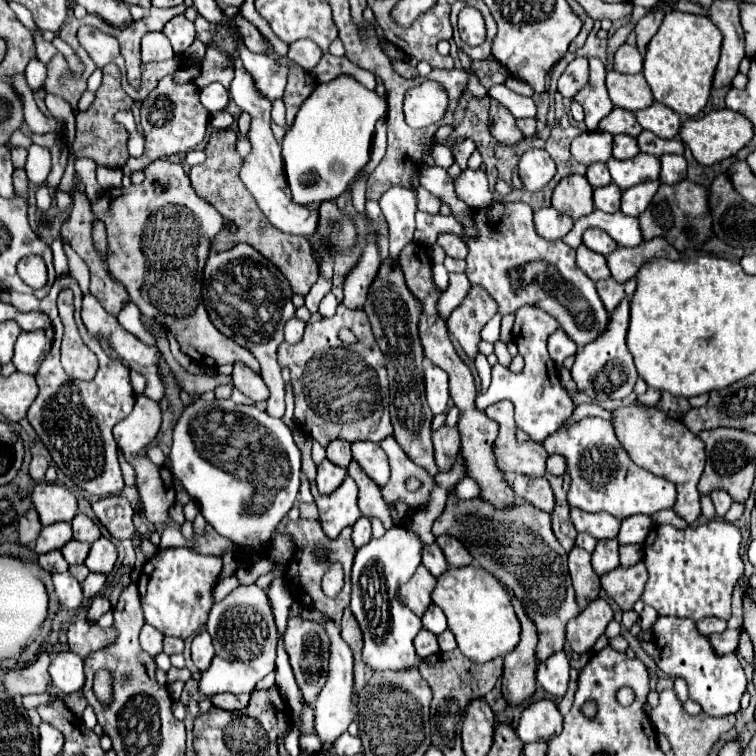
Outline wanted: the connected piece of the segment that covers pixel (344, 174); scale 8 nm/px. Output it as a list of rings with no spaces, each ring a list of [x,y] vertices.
[[[348,76],[318,84],[282,140],[282,160],[292,200],[296,204],[320,204],[344,194],[354,176],[368,164],[374,126],[380,118],[386,118],[386,110],[384,98]]]

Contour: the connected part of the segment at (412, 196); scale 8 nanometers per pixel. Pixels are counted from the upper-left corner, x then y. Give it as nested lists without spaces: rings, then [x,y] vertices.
[[[392,186],[382,198],[380,208],[389,227],[389,256],[396,266],[400,250],[412,242],[414,214],[418,212],[416,192],[406,186]]]

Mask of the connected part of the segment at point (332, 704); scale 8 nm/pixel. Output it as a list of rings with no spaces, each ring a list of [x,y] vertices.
[[[328,622],[324,624],[326,632],[332,636],[332,648],[330,648],[330,674],[328,674],[328,680],[316,700],[316,706],[314,706],[314,730],[318,734],[318,738],[326,744],[326,746],[332,746],[334,740],[348,730],[348,724],[352,722],[354,718],[354,704],[352,704],[352,692],[354,692],[354,676],[352,676],[352,650],[348,648],[348,644],[342,640],[340,636],[340,630],[336,628],[334,622]]]

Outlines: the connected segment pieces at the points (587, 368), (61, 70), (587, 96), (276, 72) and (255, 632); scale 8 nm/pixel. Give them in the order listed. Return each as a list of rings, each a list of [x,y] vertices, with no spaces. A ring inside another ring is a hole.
[[[624,298],[610,312],[610,320],[608,320],[604,332],[596,340],[588,342],[584,348],[580,348],[576,352],[576,360],[574,360],[574,366],[572,366],[572,378],[578,384],[578,390],[588,394],[590,398],[624,400],[626,396],[632,394],[634,384],[638,380],[638,372],[636,372],[636,366],[634,366],[634,358],[632,358],[632,354],[626,346],[628,322],[630,322],[630,302],[628,302],[628,298]],[[594,384],[598,384],[598,394],[594,390]]]
[[[58,54],[48,64],[48,76],[46,76],[46,82],[44,82],[44,90],[48,94],[60,94],[62,98],[66,98],[72,104],[72,110],[78,112],[76,104],[78,104],[82,92],[87,89],[87,79],[95,69],[96,67],[85,67],[80,78],[72,78],[68,62],[64,60],[64,56]]]
[[[590,58],[590,78],[588,78],[588,84],[574,96],[584,112],[586,112],[586,118],[584,118],[584,124],[588,126],[588,130],[596,130],[598,128],[598,122],[608,116],[614,108],[612,100],[608,98],[608,92],[606,92],[606,70],[604,70],[604,62],[598,60],[598,58]]]
[[[240,46],[240,60],[244,62],[244,68],[248,68],[252,78],[256,80],[256,88],[264,96],[268,96],[270,100],[282,98],[284,86],[288,80],[288,72],[290,72],[288,66],[282,66],[272,56],[248,52],[248,48],[244,48],[244,46]]]
[[[256,584],[232,590],[224,600],[212,606],[206,630],[212,636],[216,656],[200,678],[200,692],[214,696],[220,692],[250,694],[254,686],[274,670],[278,628],[274,622],[268,594]]]

